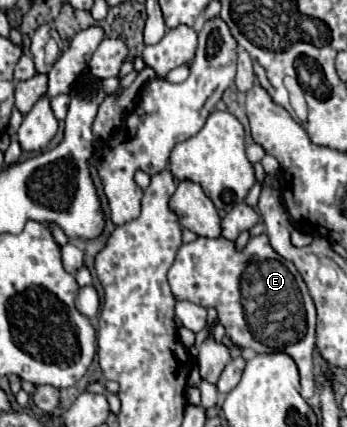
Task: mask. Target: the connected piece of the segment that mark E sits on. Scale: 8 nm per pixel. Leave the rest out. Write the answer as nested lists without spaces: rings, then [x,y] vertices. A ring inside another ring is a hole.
[[[265,234],[251,236],[243,250],[237,250],[235,242],[229,242],[225,238],[203,238],[199,236],[195,242],[183,244],[175,256],[175,262],[171,264],[167,272],[167,280],[171,286],[171,292],[175,300],[189,300],[193,304],[199,304],[203,308],[215,308],[219,322],[225,326],[227,336],[231,342],[239,348],[251,348],[257,354],[269,354],[275,350],[281,350],[289,354],[301,376],[301,396],[307,400],[315,392],[315,380],[313,380],[313,350],[315,350],[315,304],[307,292],[307,286],[297,272],[295,264],[281,258],[269,244],[269,238]]]

